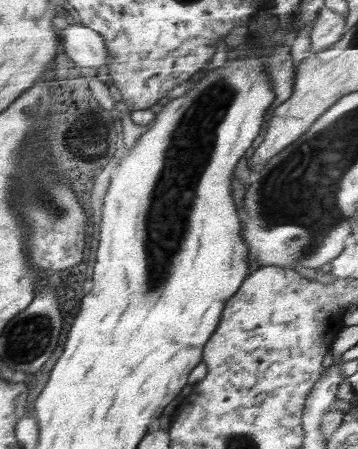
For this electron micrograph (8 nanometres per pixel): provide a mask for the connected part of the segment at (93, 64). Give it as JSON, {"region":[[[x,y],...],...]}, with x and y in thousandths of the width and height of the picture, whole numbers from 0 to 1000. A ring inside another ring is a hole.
{"region":[[[196,49],[184,65],[162,69],[176,94],[176,114],[215,149],[274,154],[299,147],[293,87],[226,51]]]}

